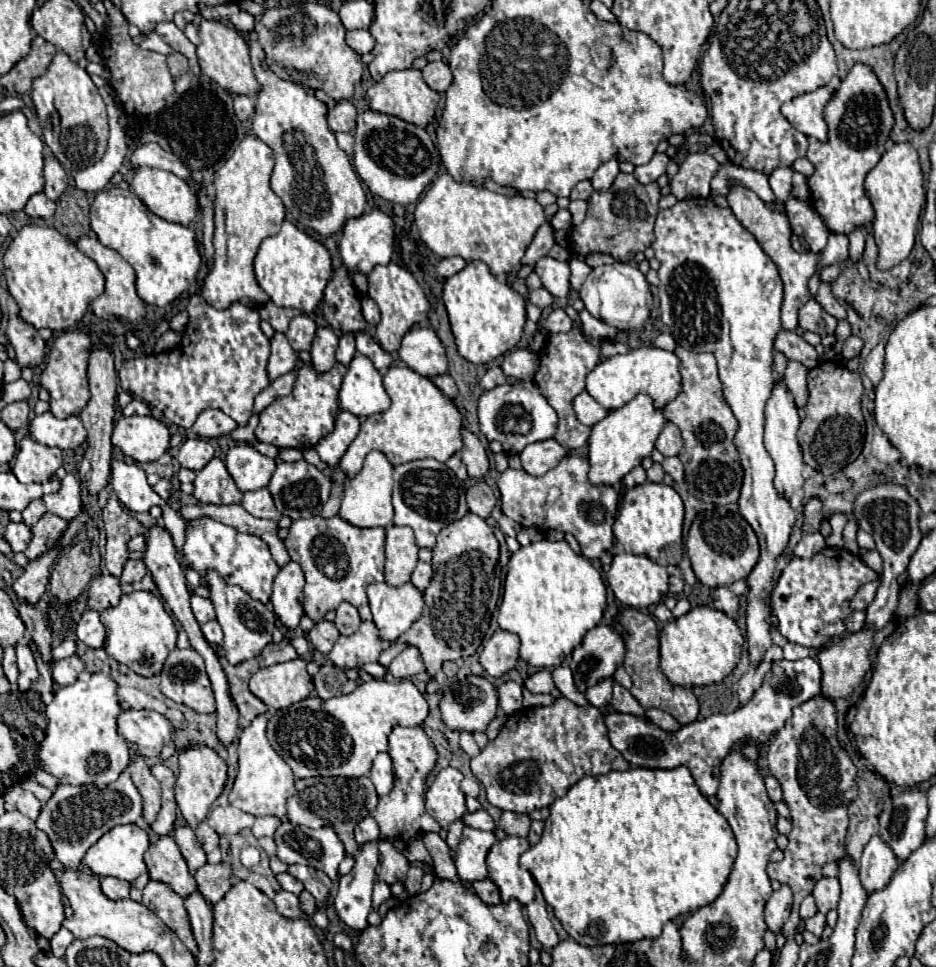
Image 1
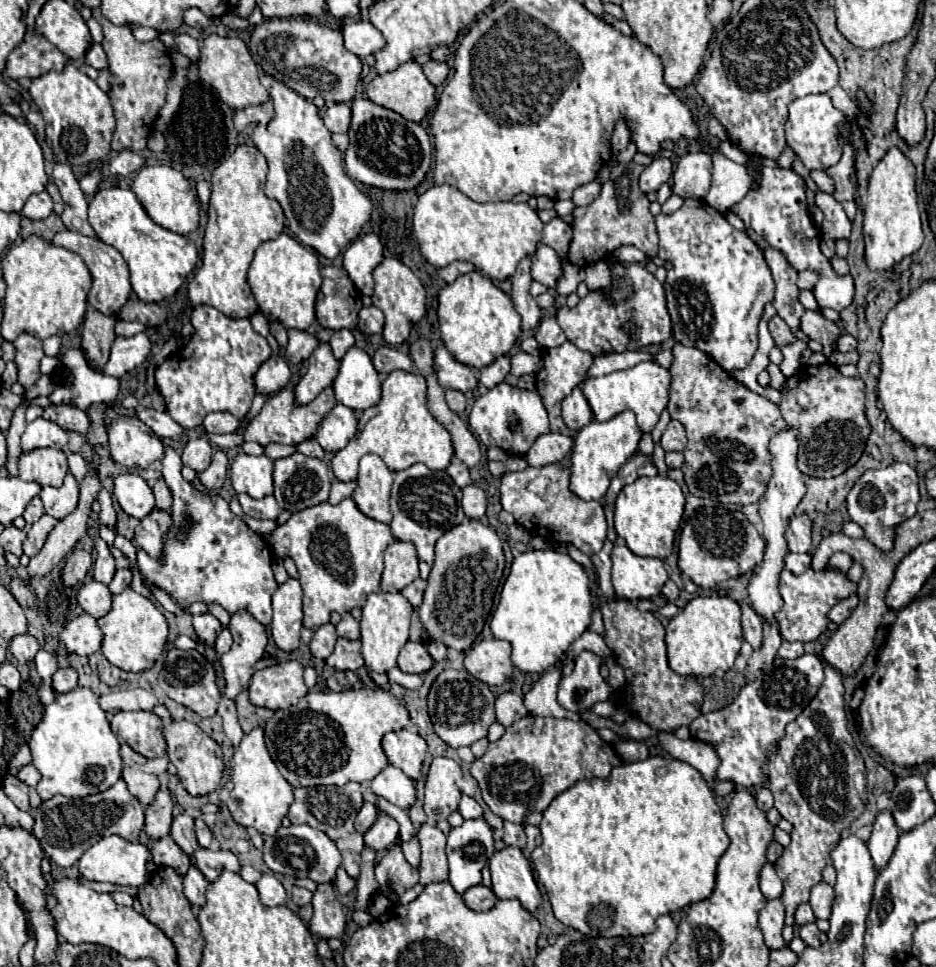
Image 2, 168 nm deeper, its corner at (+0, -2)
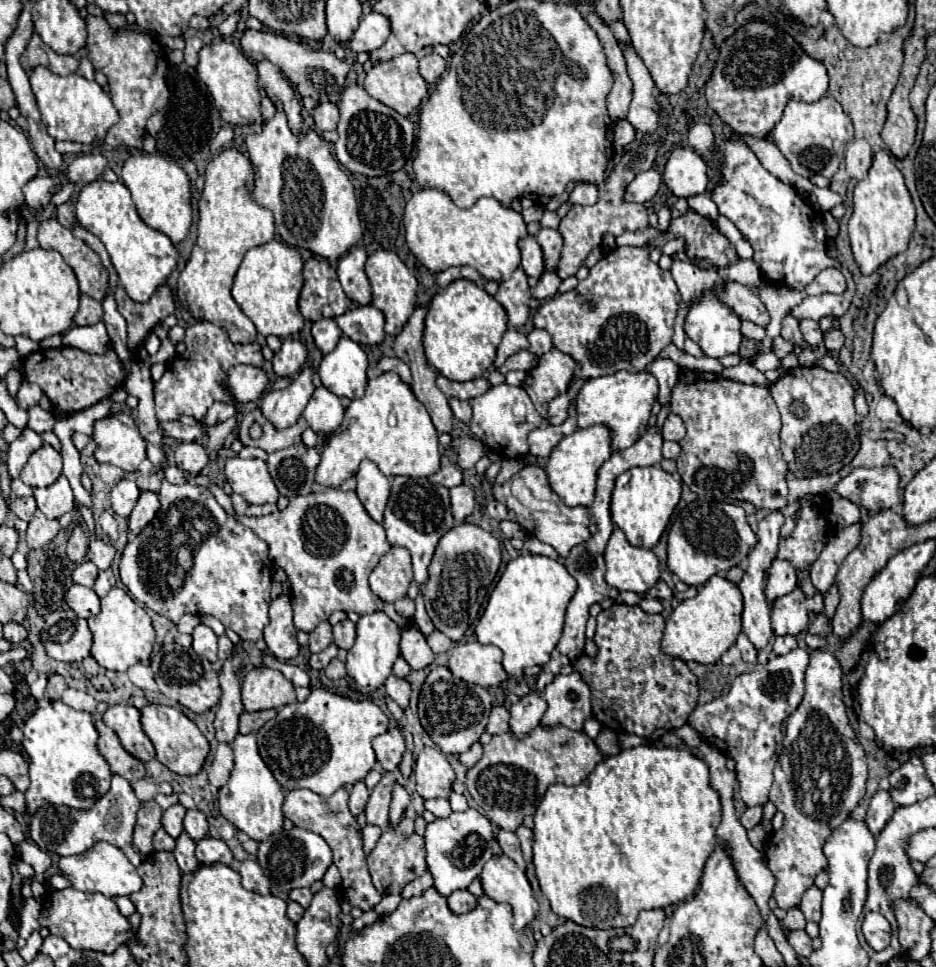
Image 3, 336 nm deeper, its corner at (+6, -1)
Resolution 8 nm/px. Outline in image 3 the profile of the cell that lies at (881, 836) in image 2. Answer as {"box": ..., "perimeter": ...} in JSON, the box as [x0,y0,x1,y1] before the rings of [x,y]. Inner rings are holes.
{"box":[865,791,895,835],"perimeter":[[[877,791],[871,797],[865,821],[867,821],[873,835],[879,835],[881,827],[885,827],[885,823],[891,819],[893,811],[895,811],[895,803],[893,803],[889,791]]]}

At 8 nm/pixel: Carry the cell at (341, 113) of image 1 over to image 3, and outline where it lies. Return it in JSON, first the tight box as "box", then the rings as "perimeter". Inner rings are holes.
{"box":[313,103,339,131],"perimeter":[[[319,103],[313,109],[313,121],[319,131],[333,131],[337,127],[339,119],[339,109],[333,103]]]}

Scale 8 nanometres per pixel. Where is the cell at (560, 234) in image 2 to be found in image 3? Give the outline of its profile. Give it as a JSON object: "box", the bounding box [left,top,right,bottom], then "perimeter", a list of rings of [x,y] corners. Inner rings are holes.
{"box":[535,229,563,271],"perimeter":[[[541,229],[539,235],[535,235],[535,239],[537,239],[537,243],[543,249],[545,269],[547,271],[553,271],[557,267],[557,263],[559,263],[561,245],[563,245],[563,239],[561,239],[559,231],[555,231],[555,229]]]}

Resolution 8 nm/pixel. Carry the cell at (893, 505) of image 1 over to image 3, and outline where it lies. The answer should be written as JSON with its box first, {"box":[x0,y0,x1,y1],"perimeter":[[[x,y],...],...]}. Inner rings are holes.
{"box":[835,467,901,511],"perimeter":[[[893,467],[853,469],[835,485],[835,491],[857,505],[863,505],[869,511],[901,505],[899,475]]]}

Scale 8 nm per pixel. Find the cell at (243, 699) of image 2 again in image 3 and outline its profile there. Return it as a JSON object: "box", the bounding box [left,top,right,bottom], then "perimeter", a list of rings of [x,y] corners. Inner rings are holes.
{"box":[239,709,277,733],"perimeter":[[[267,709],[267,711],[257,711],[257,713],[241,713],[241,721],[239,721],[239,733],[257,733],[265,721],[273,719],[277,715],[275,709]]]}

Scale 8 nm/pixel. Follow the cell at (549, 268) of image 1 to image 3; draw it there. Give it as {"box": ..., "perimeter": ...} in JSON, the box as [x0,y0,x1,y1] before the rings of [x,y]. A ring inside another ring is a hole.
{"box":[519,235,545,279],"perimeter":[[[527,235],[519,241],[519,251],[521,251],[521,267],[525,271],[525,275],[539,279],[545,271],[545,263],[543,263],[543,255],[541,255],[541,247],[535,241],[535,237]]]}

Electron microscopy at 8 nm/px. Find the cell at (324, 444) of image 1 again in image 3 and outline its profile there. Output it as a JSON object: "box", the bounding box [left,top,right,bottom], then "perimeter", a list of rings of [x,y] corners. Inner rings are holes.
{"box":[303,385,345,435],"perimeter":[[[321,385],[321,387],[315,387],[315,391],[303,411],[303,417],[315,433],[329,435],[331,431],[335,431],[341,425],[343,413],[345,413],[345,409],[341,405],[341,399]]]}

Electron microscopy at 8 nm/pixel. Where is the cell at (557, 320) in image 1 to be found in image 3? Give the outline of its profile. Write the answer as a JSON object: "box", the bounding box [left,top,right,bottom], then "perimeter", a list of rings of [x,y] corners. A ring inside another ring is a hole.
{"box":[529,329,553,357],"perimeter":[[[533,329],[533,331],[529,333],[529,343],[531,343],[529,351],[531,351],[533,355],[537,355],[537,357],[541,357],[543,353],[547,353],[547,351],[553,347],[553,343],[551,343],[551,339],[549,339],[549,333],[547,333],[547,331],[541,331],[541,329]]]}

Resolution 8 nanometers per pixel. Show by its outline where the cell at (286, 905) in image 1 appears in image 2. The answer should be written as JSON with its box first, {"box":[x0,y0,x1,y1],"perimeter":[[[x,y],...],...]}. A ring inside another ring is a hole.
{"box":[255,874,287,906],"perimeter":[[[263,874],[263,878],[255,886],[257,886],[261,902],[265,906],[283,906],[287,902],[285,888],[283,888],[283,884],[275,876]]]}

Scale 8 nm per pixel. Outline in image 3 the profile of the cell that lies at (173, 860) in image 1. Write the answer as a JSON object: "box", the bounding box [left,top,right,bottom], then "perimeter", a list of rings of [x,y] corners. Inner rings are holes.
{"box":[153,827,175,851],"perimeter":[[[161,827],[161,829],[153,835],[153,847],[155,847],[155,851],[173,851],[175,839]]]}

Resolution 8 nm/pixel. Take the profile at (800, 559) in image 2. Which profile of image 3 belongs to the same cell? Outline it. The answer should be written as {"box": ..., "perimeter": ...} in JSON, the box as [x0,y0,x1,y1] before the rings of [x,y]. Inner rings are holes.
{"box":[765,559,797,605],"perimeter":[[[775,559],[769,565],[769,569],[765,571],[765,579],[767,579],[765,597],[767,597],[769,605],[773,605],[775,599],[791,593],[797,587],[797,573],[793,571],[791,563],[785,563],[779,559]]]}

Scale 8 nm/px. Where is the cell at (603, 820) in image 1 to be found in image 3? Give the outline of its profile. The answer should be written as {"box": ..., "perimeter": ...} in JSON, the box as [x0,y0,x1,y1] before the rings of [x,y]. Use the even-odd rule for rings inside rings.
{"box":[533,745,721,929],"perimeter":[[[639,745],[631,749],[623,749],[613,757],[603,759],[597,763],[597,767],[587,775],[585,781],[581,781],[575,787],[567,785],[551,785],[539,803],[535,811],[535,843],[533,843],[533,865],[535,873],[541,885],[543,895],[549,899],[551,909],[565,919],[571,919],[583,927],[597,927],[597,929],[611,929],[611,927],[627,927],[633,925],[639,911],[643,909],[663,909],[667,905],[675,905],[683,901],[685,897],[693,895],[697,889],[705,861],[713,853],[717,839],[715,839],[715,829],[721,823],[721,801],[719,793],[711,787],[709,783],[709,767],[703,759],[693,755],[687,749],[671,749],[671,747],[649,747],[649,745]]]}

